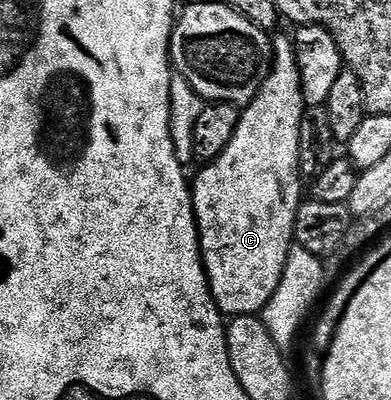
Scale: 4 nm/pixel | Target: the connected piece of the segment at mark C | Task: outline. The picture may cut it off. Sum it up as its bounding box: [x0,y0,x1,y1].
[190,34,306,317]

